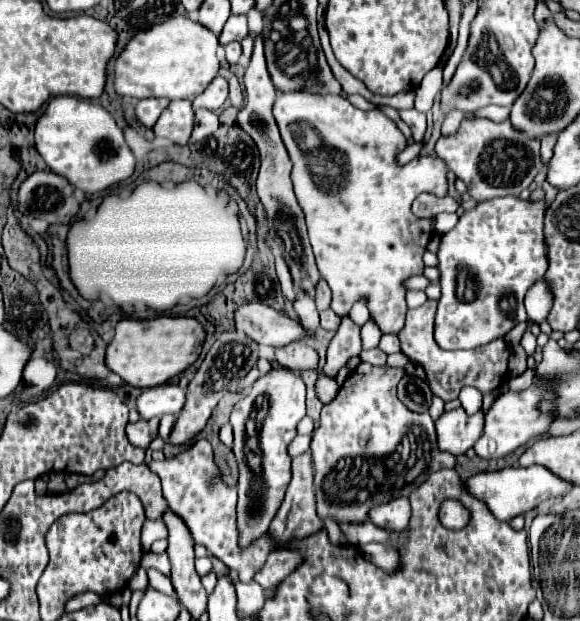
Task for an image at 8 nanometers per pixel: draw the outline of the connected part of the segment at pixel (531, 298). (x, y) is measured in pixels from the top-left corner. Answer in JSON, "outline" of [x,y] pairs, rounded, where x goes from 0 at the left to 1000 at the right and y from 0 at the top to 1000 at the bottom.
{"outline":[[[928,451],[928,457],[921,457],[914,464],[914,470],[907,473],[903,493],[907,493],[910,512],[917,512],[921,519],[934,519],[945,509],[945,502],[952,496],[952,477],[948,477],[945,457],[938,451]]]}

